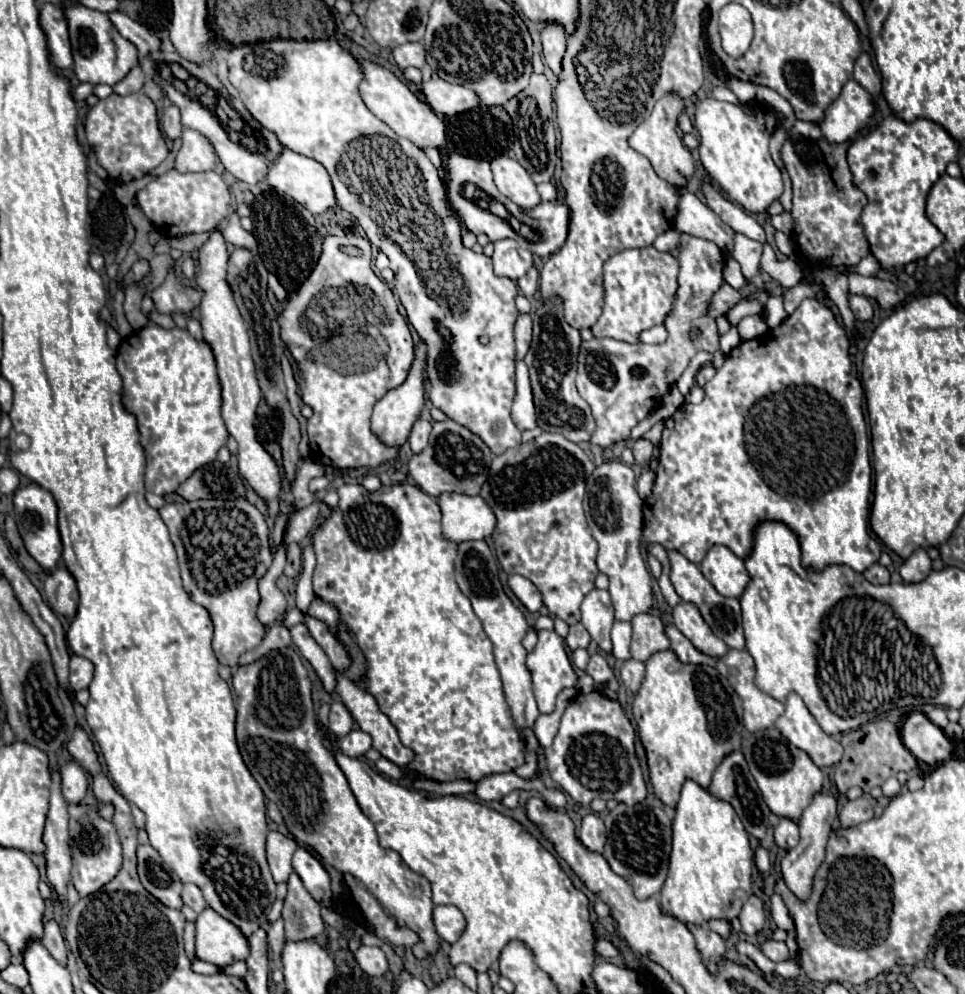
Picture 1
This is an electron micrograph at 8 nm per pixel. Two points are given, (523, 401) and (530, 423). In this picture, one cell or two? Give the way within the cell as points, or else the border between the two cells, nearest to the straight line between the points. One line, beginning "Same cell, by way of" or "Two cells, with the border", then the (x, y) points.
Same cell, by way of (521, 412)

